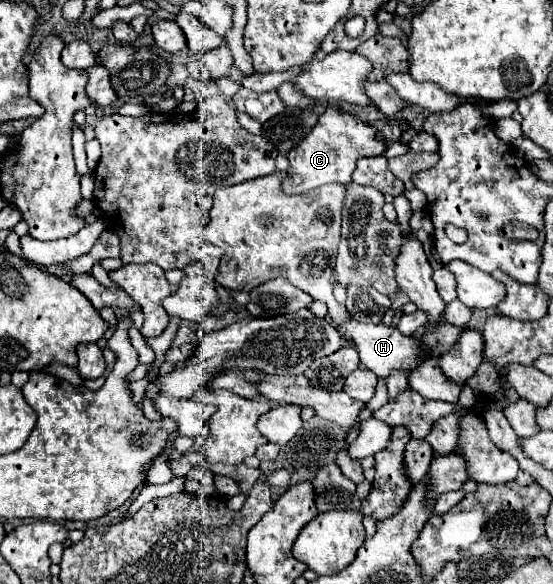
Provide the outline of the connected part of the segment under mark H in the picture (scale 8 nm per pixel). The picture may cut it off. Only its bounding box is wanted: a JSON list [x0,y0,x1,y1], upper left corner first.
[339,321,433,379]

